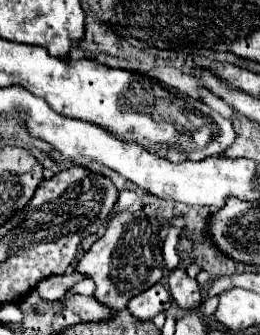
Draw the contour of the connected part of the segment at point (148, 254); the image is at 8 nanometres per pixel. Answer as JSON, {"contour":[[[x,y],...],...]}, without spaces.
{"contour":[[[142,209],[130,213],[122,211],[110,219],[104,235],[90,247],[90,251],[76,263],[76,271],[96,283],[94,297],[110,309],[122,309],[128,301],[156,285],[164,275],[162,263],[162,229],[156,217],[148,217]]]}

